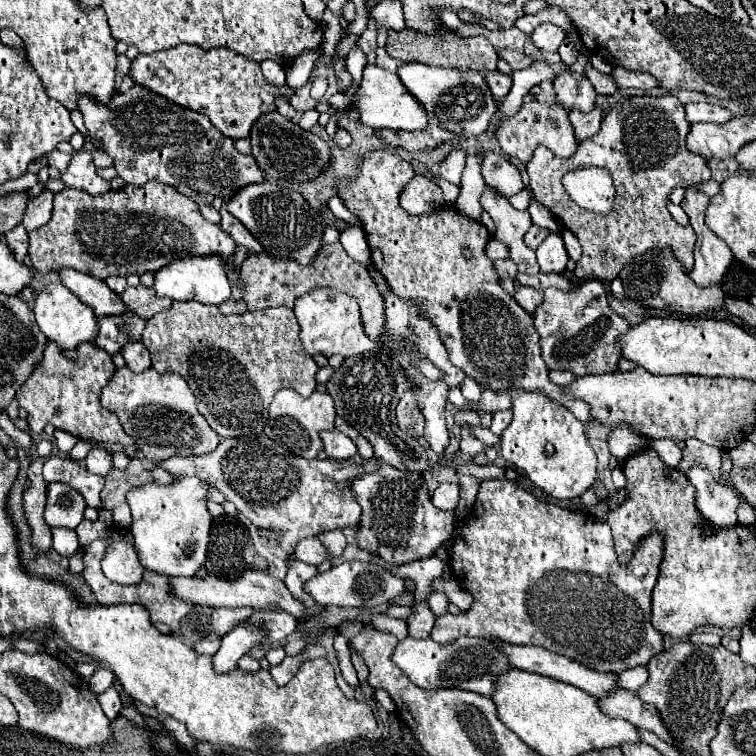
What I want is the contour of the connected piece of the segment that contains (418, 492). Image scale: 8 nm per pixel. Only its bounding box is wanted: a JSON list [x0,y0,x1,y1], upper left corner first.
[351,463,455,565]

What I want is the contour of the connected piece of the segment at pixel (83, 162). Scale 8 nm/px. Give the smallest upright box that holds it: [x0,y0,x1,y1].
[61,149,111,195]

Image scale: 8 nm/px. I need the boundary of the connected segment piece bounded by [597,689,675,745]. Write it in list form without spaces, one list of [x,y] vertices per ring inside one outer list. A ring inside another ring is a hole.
[[[615,689],[605,697],[599,697],[597,703],[599,703],[599,709],[605,711],[609,717],[621,717],[633,723],[635,727],[653,731],[669,745],[675,745],[675,741],[667,735],[667,729],[663,727],[663,721],[659,719],[659,713],[655,711],[655,707],[643,703],[635,693],[625,689]]]

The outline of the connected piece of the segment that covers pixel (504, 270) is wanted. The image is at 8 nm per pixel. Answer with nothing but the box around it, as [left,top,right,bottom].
[495,259,519,295]

